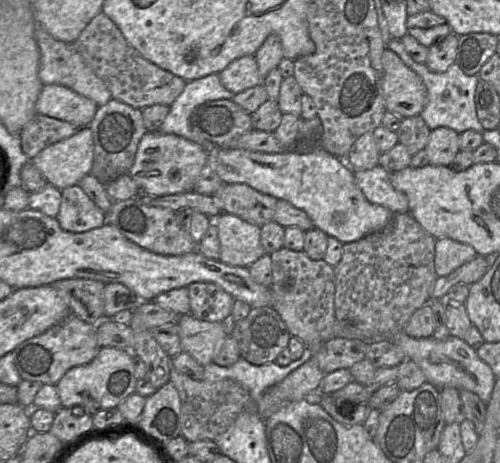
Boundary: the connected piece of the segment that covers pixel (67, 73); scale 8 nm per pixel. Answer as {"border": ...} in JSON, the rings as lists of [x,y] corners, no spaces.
{"border":[[[35,20],[35,40],[40,51],[39,79],[43,85],[58,84],[93,100],[98,106],[108,103],[113,97],[105,83],[94,73],[84,61],[72,43],[54,38]]]}

